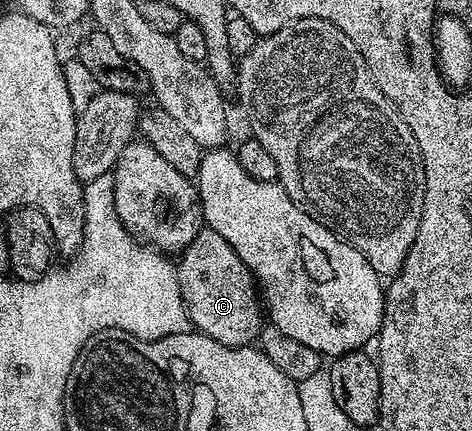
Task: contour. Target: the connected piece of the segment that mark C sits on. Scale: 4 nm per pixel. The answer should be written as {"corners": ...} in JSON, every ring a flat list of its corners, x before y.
{"corners":[[207,227,198,231,196,238,179,254,176,278,193,330,229,345,231,349,251,346,259,338,262,297,258,286,246,263,238,259,238,251,234,251,218,231]]}

